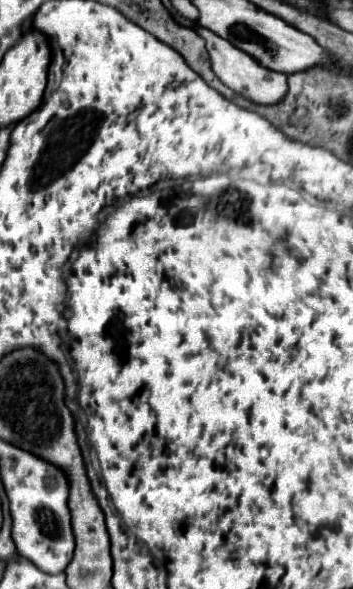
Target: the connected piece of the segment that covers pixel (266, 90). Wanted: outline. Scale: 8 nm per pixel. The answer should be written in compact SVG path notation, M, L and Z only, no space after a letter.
M195 26L195 32L207 44L211 68L217 74L217 78L223 84L227 84L229 88L233 88L237 94L243 94L245 98L249 98L257 104L275 104L285 96L285 92L287 92L285 74L277 74L275 70L265 70L265 66L261 66L259 62L253 62L253 58L249 58L249 54L245 54L243 50L237 50L231 42L225 42L225 38L217 38L217 34L213 34L211 30L205 30L203 26Z

